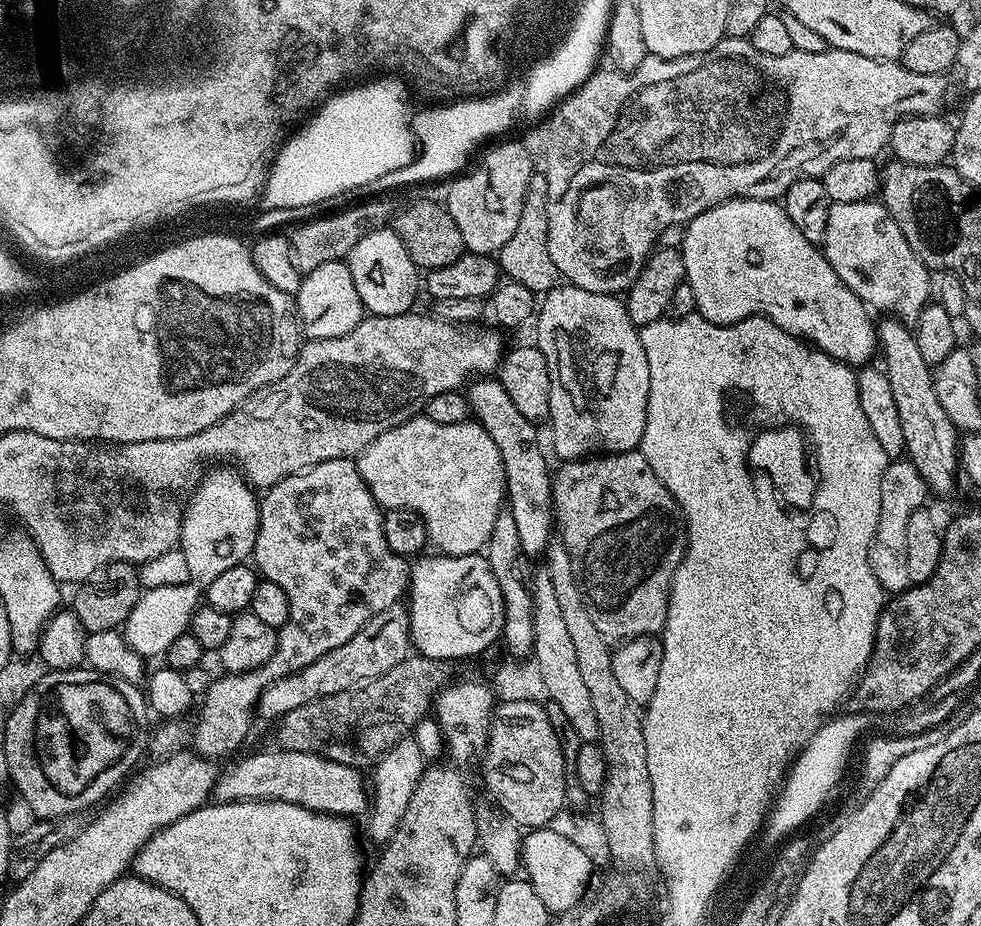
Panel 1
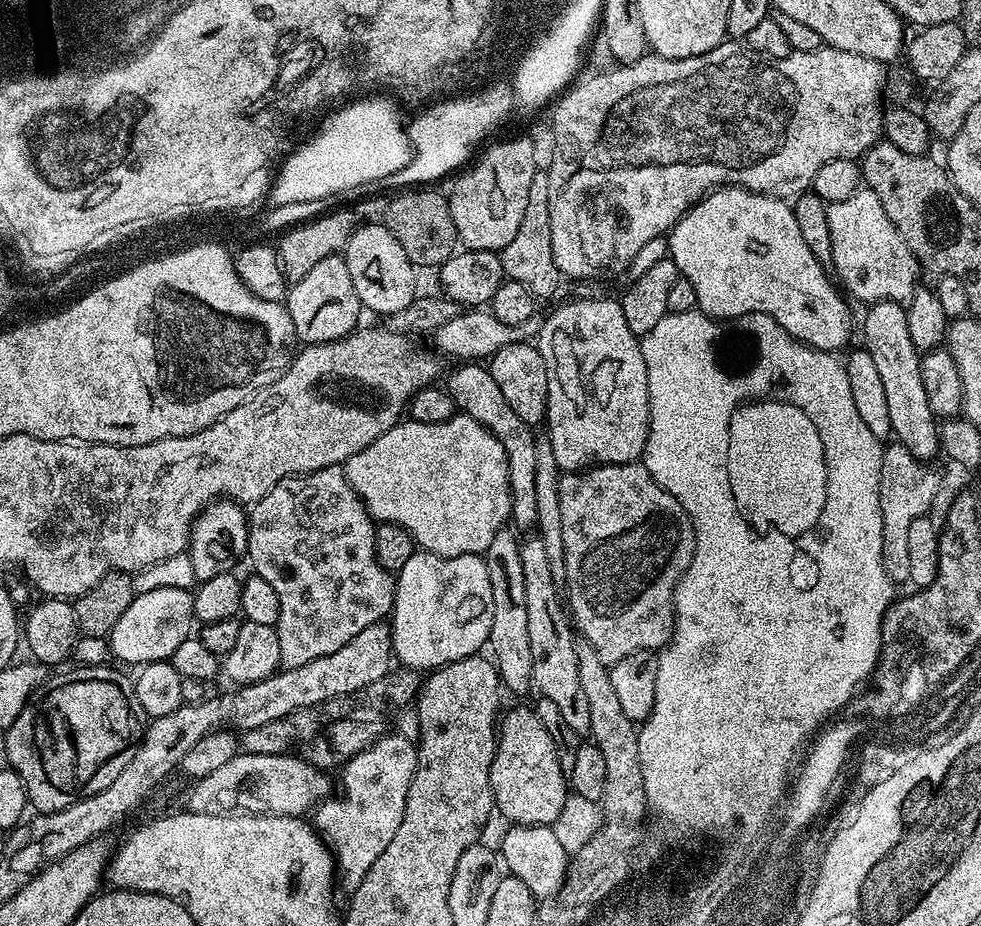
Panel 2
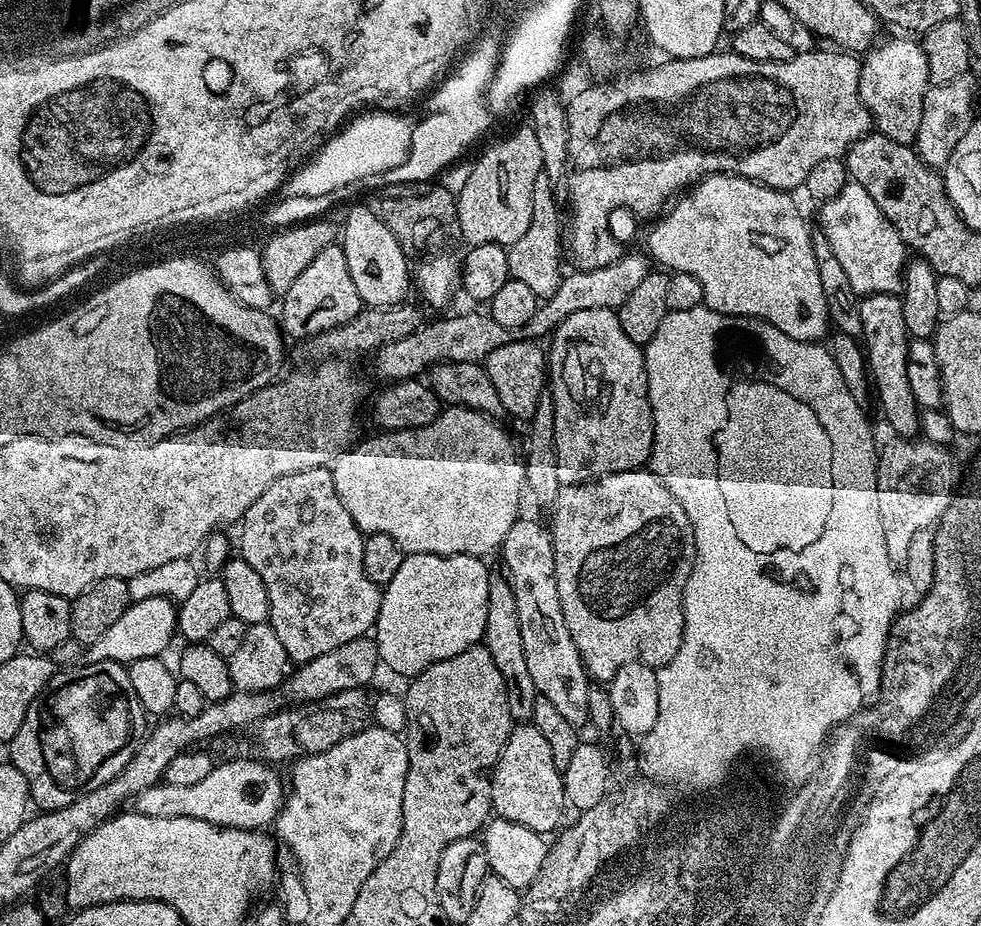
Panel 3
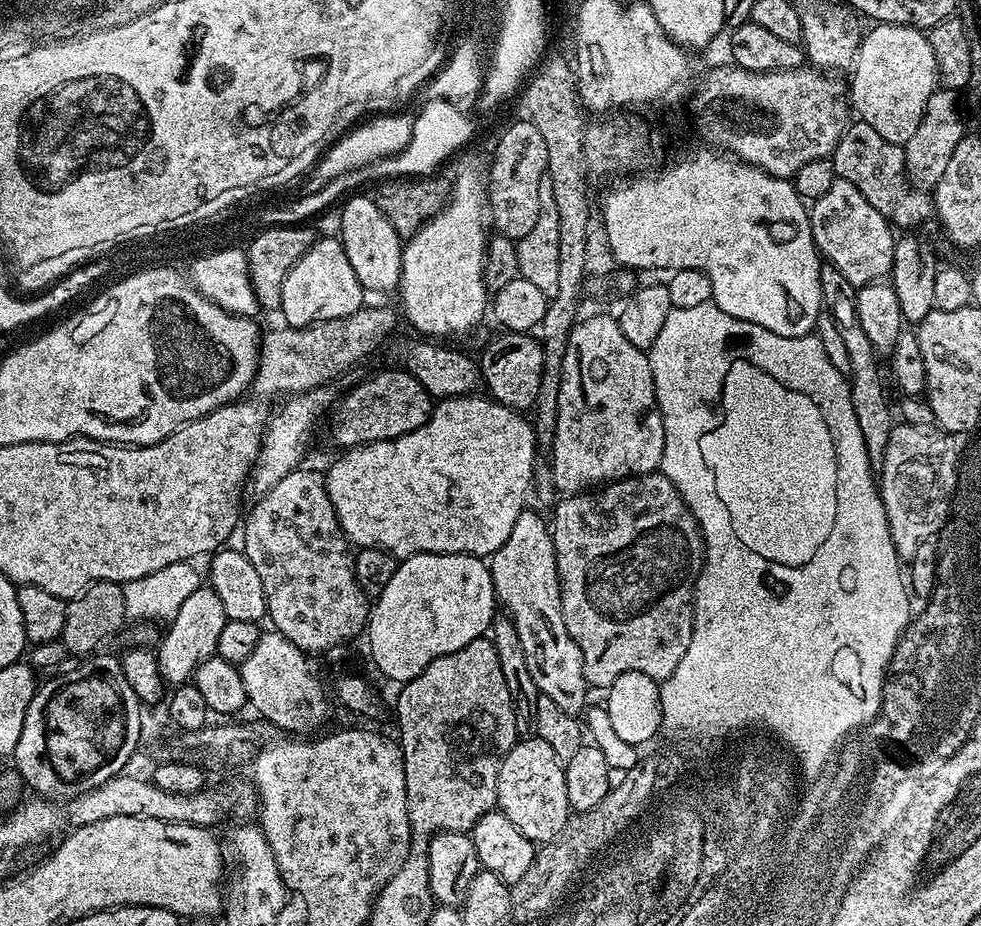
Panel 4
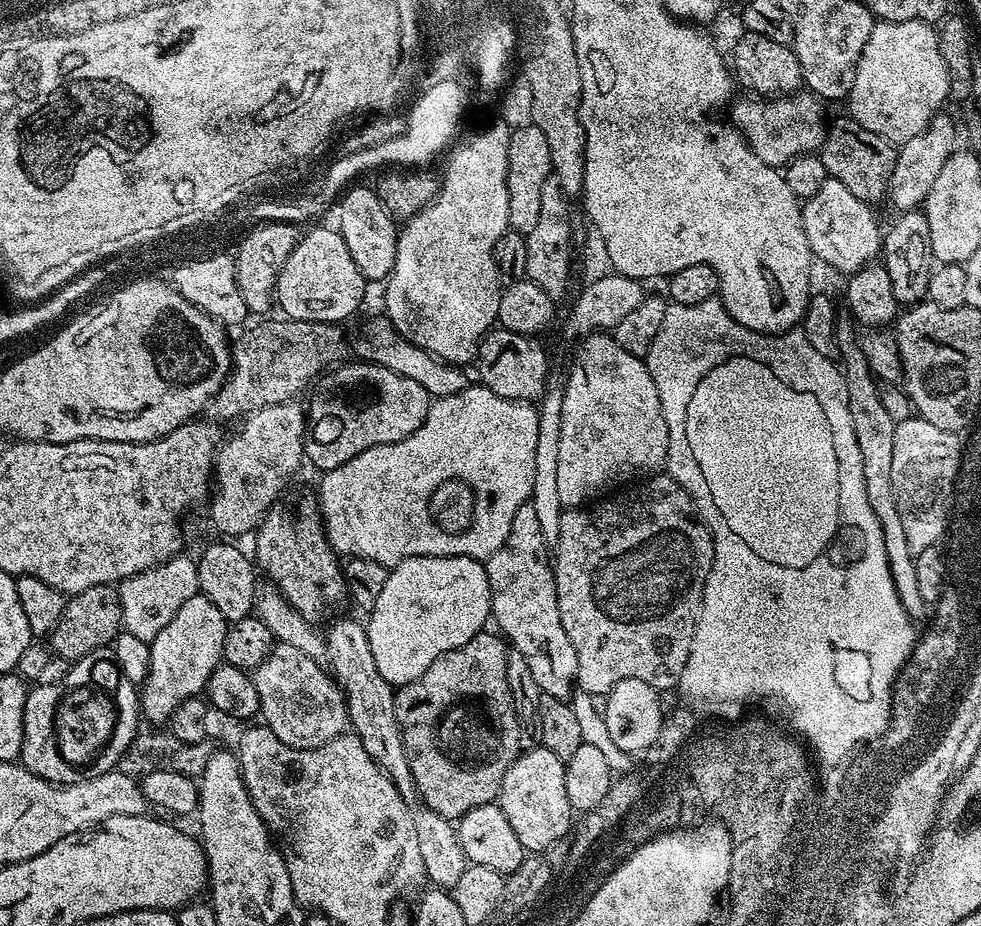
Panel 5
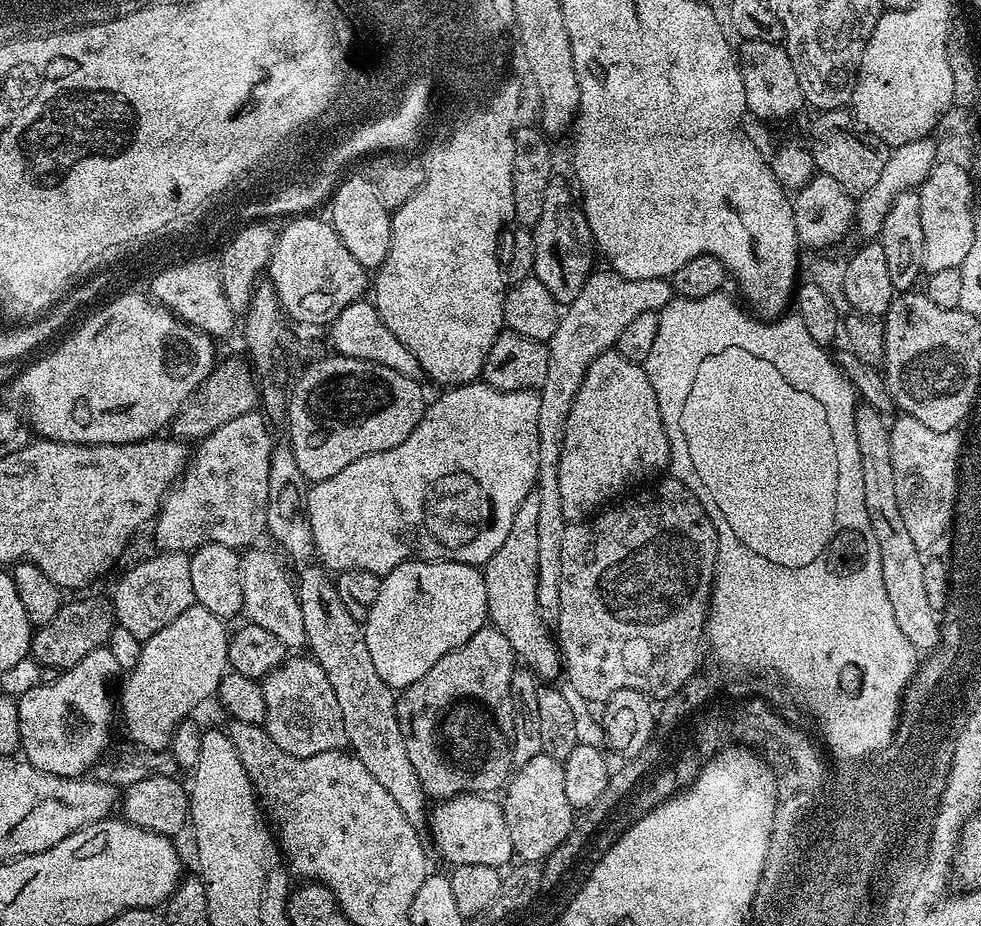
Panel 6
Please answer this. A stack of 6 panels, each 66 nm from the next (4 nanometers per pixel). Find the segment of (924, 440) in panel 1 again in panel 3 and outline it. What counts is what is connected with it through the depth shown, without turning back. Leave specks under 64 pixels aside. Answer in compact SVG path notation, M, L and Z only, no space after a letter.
M891 292L865 296L860 302L862 322L862 348L866 353L868 371L874 381L874 396L880 399L880 408L900 438L912 438L920 432L921 409L910 390L910 378L906 376L910 337L902 318L902 299Z

